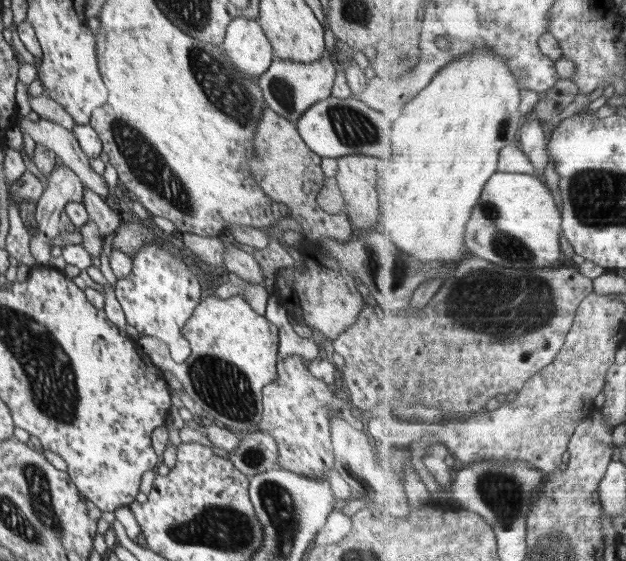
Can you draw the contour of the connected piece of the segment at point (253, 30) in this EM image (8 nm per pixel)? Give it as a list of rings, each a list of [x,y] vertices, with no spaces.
[[[234,18],[220,47],[233,66],[253,77],[263,74],[274,60],[274,48],[257,19]]]

